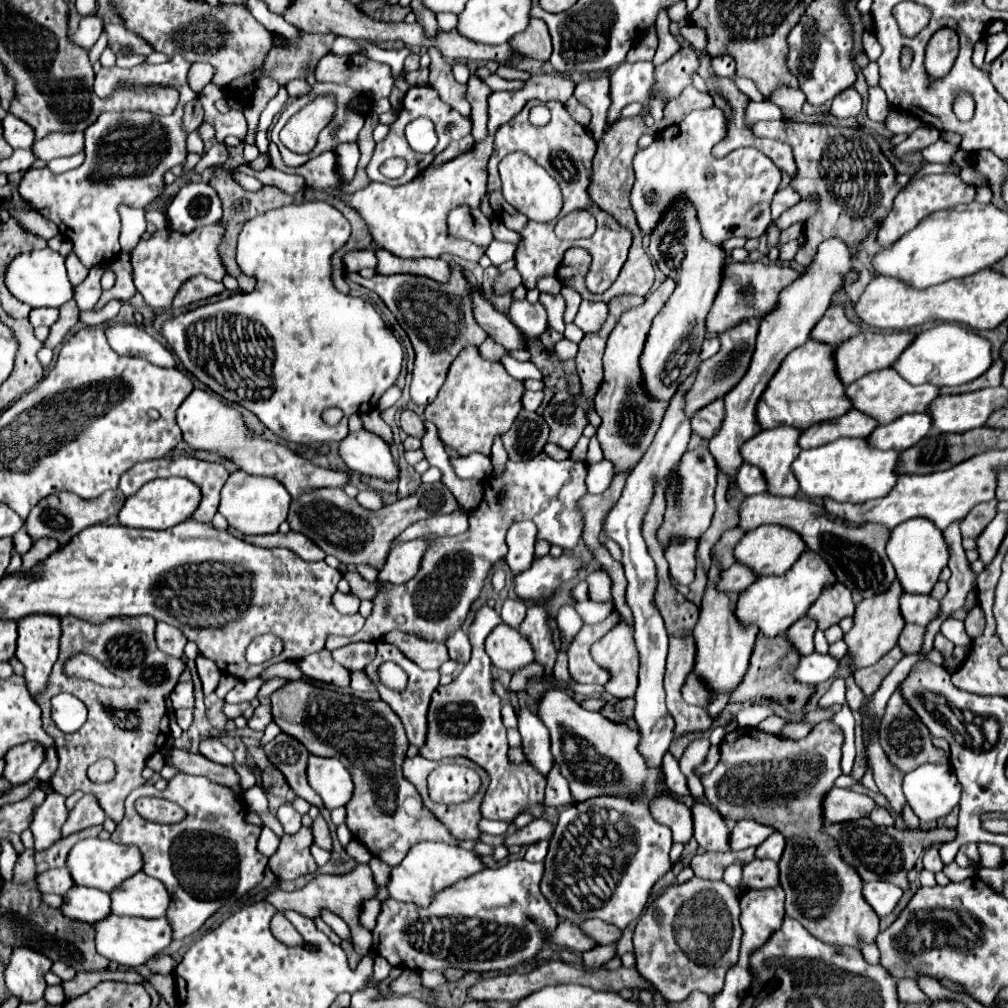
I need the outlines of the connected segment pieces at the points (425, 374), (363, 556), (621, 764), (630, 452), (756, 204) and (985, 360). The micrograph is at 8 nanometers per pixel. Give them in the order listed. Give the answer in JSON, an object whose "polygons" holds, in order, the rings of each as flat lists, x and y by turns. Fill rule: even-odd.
{"polygons":[[[356,272,348,274,348,278,376,292,382,298,382,302,390,308,390,312,396,316,400,326,406,330,416,352,410,396,414,404,428,406,436,398,452,360,466,346,480,346,486,338,486,332,472,318,472,304,468,304,466,280,458,274,448,284,436,284,434,280,412,274,396,276,376,274,374,278,362,278]],[[422,484,412,496,402,498,390,506,380,510,366,510,354,498,348,498,342,488,316,488,304,492,302,496,290,502,288,524,294,532,300,532,314,540,326,554,336,556,344,564,372,564,376,570,384,566,384,558,388,554,390,542,410,524,418,520,426,520,434,514,450,514,460,504,454,494,442,484]],[[546,692,540,708,538,708,538,716,540,720,544,720,546,728,550,730,550,738,552,738,552,754,554,760,560,764,560,770,564,774,564,778,570,784,570,792,574,796,576,802,588,800,592,796,638,796,638,794,646,794,648,798,652,798,656,792,662,790,660,786,660,768,646,768,644,758,636,752,640,734,636,730,630,730,624,724,614,724,610,720,606,720,600,712,588,712,582,706,576,704,576,700,572,700,568,694,564,692]],[[666,278,658,286,658,290,646,296,642,306,622,314,620,322,616,324,616,328,608,338,608,346,604,354,604,382,594,398,594,408,602,418,602,424,598,428,598,442,602,446,604,458,614,464,616,474,630,472,638,464,640,456,644,456,644,448,648,448,648,444,652,442,652,436,656,434,656,428,660,426,664,408,668,406,666,402,654,402,654,400,650,402,644,396,644,390,640,390,638,356,644,348,644,340,654,316,666,304,672,290,674,286,670,286,670,278]],[[720,108,694,110,682,124,668,126,654,142,634,156,636,182,630,204,644,236,650,236,676,200,690,200,696,208,702,236,720,244,728,238,760,238,772,222,770,202,780,186,782,172,756,148,738,148,724,158,712,158,710,150,724,138,726,116]],[[938,324,920,332,912,344,898,356,892,368,910,384,934,384,942,386,960,386,982,376,992,364,990,342,958,324]]]}

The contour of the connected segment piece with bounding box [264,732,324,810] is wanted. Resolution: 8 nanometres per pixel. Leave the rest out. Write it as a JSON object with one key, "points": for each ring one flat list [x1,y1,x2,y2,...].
{"points":[[278,734,274,740,270,740,264,746,264,752,268,760,284,774,286,782,294,790,296,796,304,798,310,804,316,804,320,810,324,808,320,796,310,788,306,776,304,776,304,764,310,756,310,752,292,736,288,734]]}

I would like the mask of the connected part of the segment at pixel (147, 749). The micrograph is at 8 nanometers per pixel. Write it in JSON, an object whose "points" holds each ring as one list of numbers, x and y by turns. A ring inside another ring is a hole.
{"points":[[66,616,62,620,60,656,52,668,48,688,44,690,44,694,40,694,40,700,36,700,42,708,42,726,48,736,54,738,54,748,58,752,58,768,52,776,52,788,62,796,70,796,76,790,82,790,84,794,94,794,106,816,112,818,116,824,120,822,120,818,124,818,126,796,134,788,146,784,146,780,142,778,146,760,154,752,158,752,170,738,164,696,174,690,180,674,186,670,186,664,182,660,172,658,156,648,154,626,156,620,152,616,106,620,100,628,92,628,84,620],[76,654,94,656,110,672,120,676,124,680,124,686,108,688,90,680,70,682,68,674,64,672,64,664,70,656],[60,692,70,692,76,698,82,698,82,702,88,706,88,720,78,732,64,734,54,726,50,718,50,698],[100,758,110,758,116,766,114,780,106,784,94,784,86,776,88,766]]}

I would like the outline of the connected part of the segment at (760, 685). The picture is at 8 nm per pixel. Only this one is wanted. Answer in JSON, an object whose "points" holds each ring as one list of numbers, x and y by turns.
{"points":[[780,634,772,640,764,640,762,636,758,636,752,658,750,658,750,670,744,676,744,684,740,684,740,688,732,694,732,700,742,702,742,700,754,698,758,694,764,694,764,696,780,698,780,702,790,710,800,710,806,704,806,700,810,698,812,686,792,684,792,680,788,680,788,676,784,676,784,672,788,672,788,668,792,668,792,664,796,664,796,660,798,660,796,652,792,652,792,648,788,648,788,644,784,644,784,634]]}

